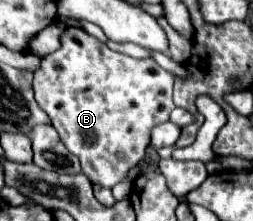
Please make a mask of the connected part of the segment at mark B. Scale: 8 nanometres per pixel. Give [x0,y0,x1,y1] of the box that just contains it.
[34,27,176,189]

